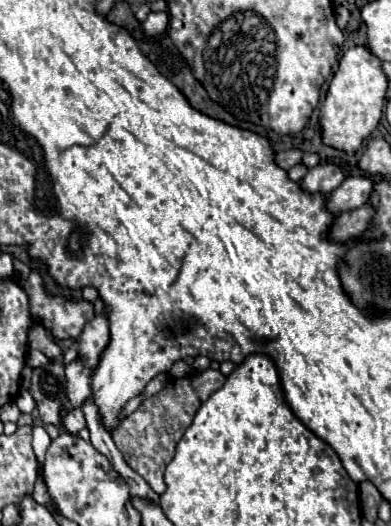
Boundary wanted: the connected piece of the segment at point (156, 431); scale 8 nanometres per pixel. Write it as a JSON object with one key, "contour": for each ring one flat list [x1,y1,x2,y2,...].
{"contour":[[207,369,207,375,203,373,203,379,199,379,199,375,197,375,195,387,193,387,191,377,173,379,163,387,163,391,145,399,141,403,141,407,135,413,131,413,129,417,125,417,125,421,113,431,113,441,115,441,117,449,123,453,127,465,133,471,137,471,157,495,161,495,167,487,163,481,165,467,171,463,171,459,175,455,175,447,177,447,179,439,183,437,183,433,187,431,187,427,193,423,193,417,201,405,203,395,205,395,205,391,199,391,199,389,203,385,207,385,207,397,209,397,223,383,225,383,225,377,213,369]]}

